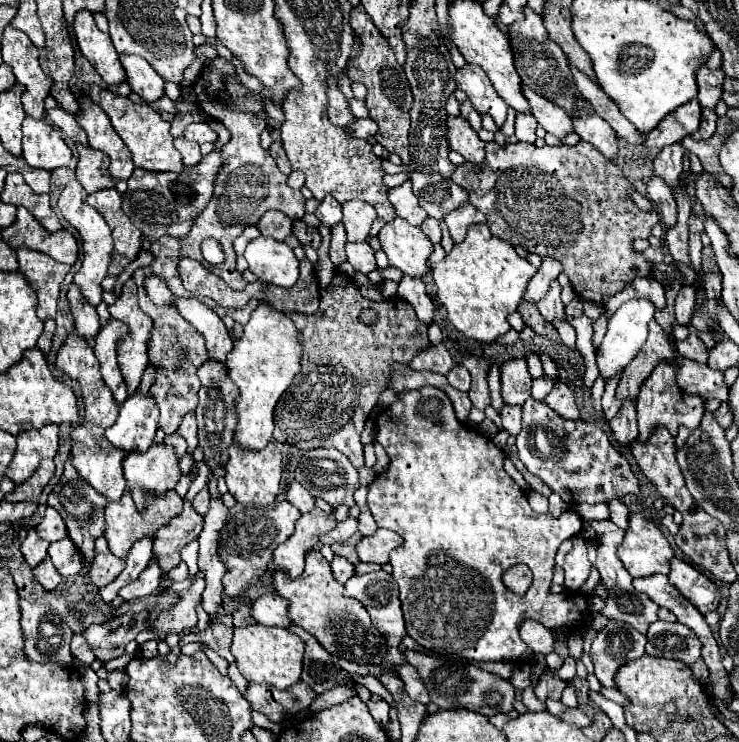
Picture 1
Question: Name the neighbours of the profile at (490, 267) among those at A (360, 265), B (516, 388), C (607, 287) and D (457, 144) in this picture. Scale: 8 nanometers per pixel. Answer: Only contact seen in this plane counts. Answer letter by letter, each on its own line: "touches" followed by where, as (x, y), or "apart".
A: apart
B: apart
C: touches (497, 235)
D: apart

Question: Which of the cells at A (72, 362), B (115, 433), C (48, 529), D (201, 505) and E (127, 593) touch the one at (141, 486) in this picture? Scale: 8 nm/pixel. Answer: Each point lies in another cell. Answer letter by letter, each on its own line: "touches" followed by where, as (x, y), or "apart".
A: touches (122, 471)
B: touches (140, 452)
C: apart
D: apart
E: apart

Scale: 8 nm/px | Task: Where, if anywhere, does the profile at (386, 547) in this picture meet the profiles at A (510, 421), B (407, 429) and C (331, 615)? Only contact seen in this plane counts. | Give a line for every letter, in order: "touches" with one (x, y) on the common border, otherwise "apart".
A: apart
B: touches (394, 532)
C: apart

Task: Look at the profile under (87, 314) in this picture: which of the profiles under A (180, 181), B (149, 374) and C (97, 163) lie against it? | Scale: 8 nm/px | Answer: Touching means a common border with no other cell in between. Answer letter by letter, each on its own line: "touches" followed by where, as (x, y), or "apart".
A: apart
B: apart
C: apart

